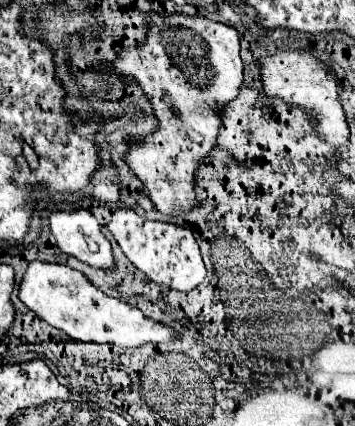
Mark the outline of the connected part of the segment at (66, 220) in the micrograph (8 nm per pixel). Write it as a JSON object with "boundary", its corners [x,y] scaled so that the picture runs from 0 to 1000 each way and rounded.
{"boundary":[[[237,488],[208,498],[141,502],[141,540],[158,554],[163,582],[225,615],[282,629],[321,634],[321,601],[310,568],[282,545],[276,516]]]}

